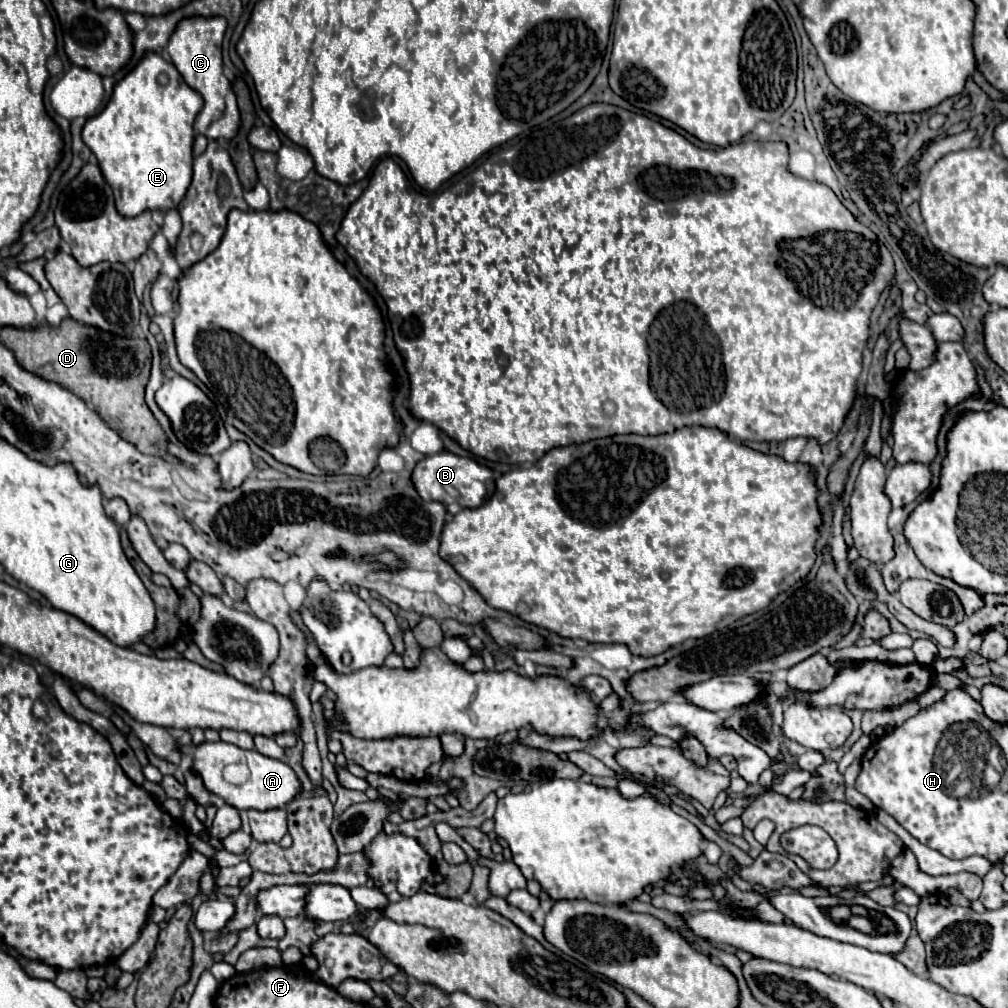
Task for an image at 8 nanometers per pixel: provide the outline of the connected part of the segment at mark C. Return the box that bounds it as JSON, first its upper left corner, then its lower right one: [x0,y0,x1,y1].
[168,17,240,141]

